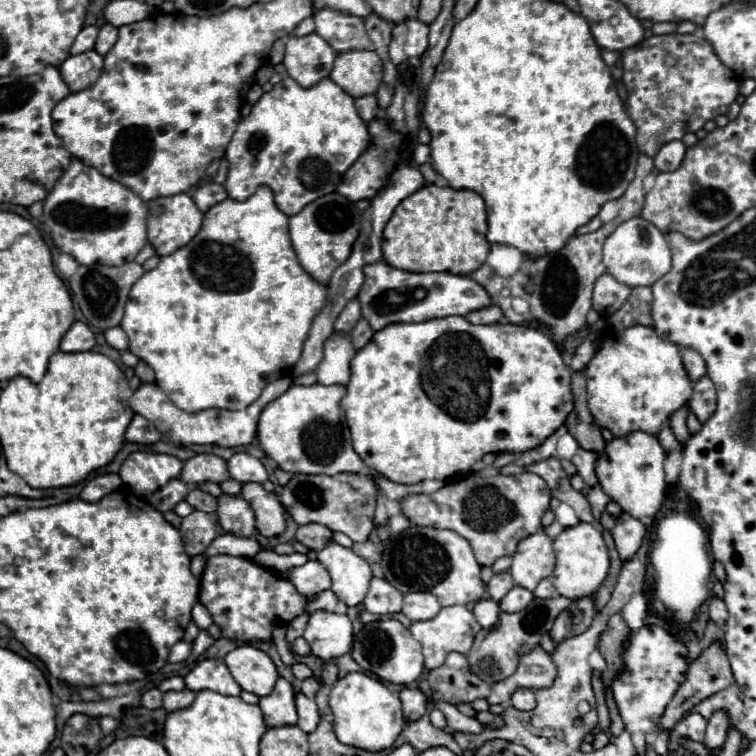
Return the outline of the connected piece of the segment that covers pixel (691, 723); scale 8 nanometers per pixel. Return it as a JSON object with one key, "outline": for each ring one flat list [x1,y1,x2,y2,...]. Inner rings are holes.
{"outline":[[688,714,688,716,684,718,684,724,688,726,686,736,688,736,690,740,696,740,696,742,702,742,702,740,704,740,706,720,704,720,700,714]]}

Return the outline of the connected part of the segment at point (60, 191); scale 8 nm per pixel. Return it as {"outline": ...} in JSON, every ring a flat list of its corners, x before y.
{"outline":[[72,158,70,166,64,170,62,178,58,178,58,186,48,194,44,200,44,224,50,226,52,240,58,248,62,248,66,254,72,254,80,264,108,264,108,266,120,266,122,262,132,262,136,254,146,246,146,216,148,206,138,194,134,194,130,188,122,186,120,182,114,182,112,178,102,176,92,166,86,166,78,158]]}

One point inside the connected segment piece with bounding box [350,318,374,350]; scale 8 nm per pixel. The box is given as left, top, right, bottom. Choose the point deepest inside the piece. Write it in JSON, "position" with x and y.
{"position":[362,332]}

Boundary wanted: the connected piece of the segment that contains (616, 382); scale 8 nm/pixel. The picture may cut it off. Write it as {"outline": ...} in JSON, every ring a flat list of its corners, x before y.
{"outline":[[630,326,604,334,584,374,588,384,588,408,598,426,608,428,614,436,632,430,656,434,692,396,692,380,682,366,680,348,658,338,650,326]]}

